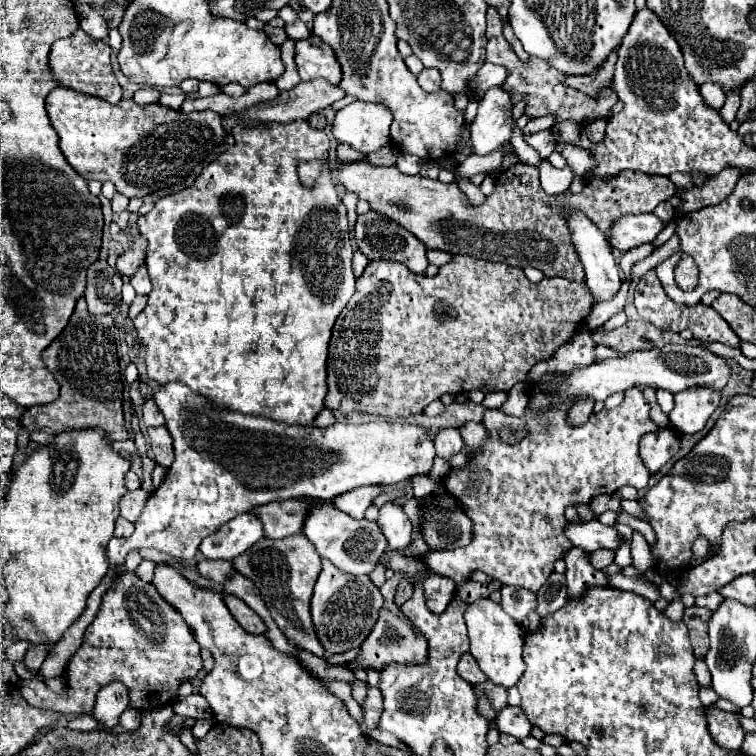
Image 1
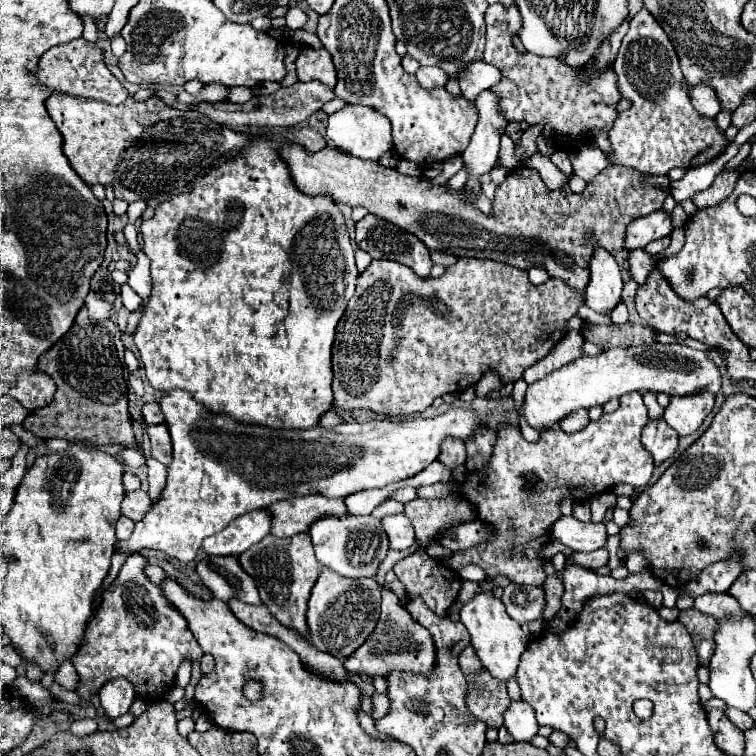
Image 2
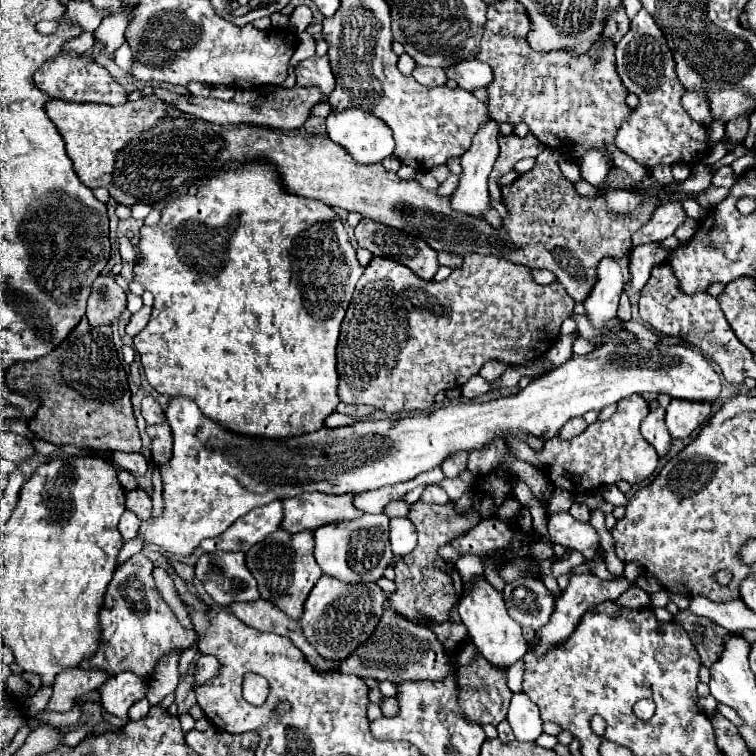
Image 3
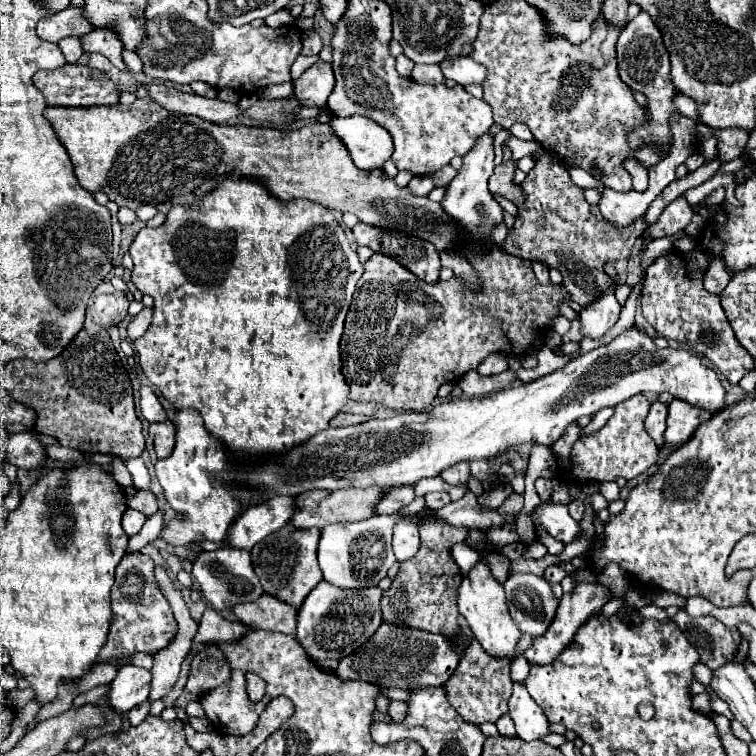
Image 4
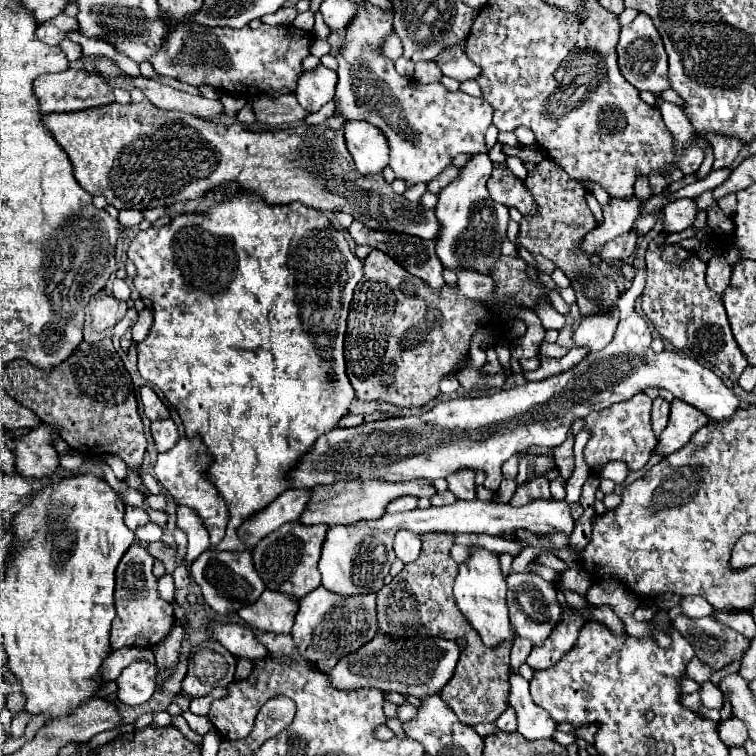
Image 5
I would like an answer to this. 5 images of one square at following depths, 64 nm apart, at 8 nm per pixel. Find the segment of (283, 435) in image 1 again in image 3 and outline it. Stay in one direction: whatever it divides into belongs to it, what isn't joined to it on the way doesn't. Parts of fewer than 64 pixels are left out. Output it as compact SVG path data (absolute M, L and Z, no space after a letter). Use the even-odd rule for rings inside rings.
M648 340L614 342L596 348L586 356L572 356L566 364L546 372L544 376L532 380L524 390L510 398L500 398L488 404L450 404L438 408L430 414L406 416L400 420L378 420L378 422L356 422L342 428L320 428L310 434L290 436L290 438L258 438L242 436L222 428L218 422L202 414L202 410L186 396L172 396L166 408L166 420L172 428L174 456L172 462L160 466L164 480L164 510L160 518L150 518L140 524L138 536L144 544L160 546L164 552L174 556L190 556L194 548L200 546L204 538L214 538L222 534L234 520L248 514L252 508L270 504L274 500L292 498L304 492L324 492L324 494L358 494L366 490L376 490L382 486L412 480L414 476L440 466L446 456L458 450L482 450L496 436L508 438L522 434L534 434L540 438L556 436L564 422L574 416L584 416L590 410L602 410L630 394L644 392L664 392L672 398L684 400L710 400L720 396L720 376L710 366L710 362L700 354L700 350L682 344L656 344Z

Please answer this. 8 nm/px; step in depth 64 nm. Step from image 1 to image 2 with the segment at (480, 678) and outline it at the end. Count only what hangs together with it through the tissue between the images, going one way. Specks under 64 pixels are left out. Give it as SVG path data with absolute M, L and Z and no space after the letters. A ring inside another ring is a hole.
M468 646L462 654L460 654L460 668L466 676L474 676L476 672L480 672L482 664L478 660L478 656L474 656L474 650Z

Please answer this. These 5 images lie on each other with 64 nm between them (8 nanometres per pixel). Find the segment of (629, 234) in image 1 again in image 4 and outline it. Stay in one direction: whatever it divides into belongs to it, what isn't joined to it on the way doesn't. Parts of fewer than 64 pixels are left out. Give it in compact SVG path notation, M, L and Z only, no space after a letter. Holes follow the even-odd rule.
M680 196L674 202L670 202L662 214L658 216L658 220L648 226L642 234L642 238L664 238L664 236L674 236L676 232L680 232L688 222L692 220L692 206Z

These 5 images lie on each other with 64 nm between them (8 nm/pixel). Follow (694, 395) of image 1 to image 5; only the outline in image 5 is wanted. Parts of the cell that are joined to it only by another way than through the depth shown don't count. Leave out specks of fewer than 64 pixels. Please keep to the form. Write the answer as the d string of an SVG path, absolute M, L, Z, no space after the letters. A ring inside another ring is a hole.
M674 400L670 406L668 426L658 438L656 452L662 456L668 456L668 454L680 450L682 446L686 446L690 442L692 434L698 428L702 428L706 422L708 422L708 416L704 412L700 412L698 408L682 402L682 400Z

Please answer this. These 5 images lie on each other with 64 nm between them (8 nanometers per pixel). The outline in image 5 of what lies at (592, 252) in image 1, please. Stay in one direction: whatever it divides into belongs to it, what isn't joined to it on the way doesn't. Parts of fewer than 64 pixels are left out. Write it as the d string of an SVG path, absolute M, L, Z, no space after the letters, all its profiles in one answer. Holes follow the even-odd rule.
M616 306L608 312L582 316L582 322L574 332L574 346L588 346L590 352L598 352L598 348L604 348L614 338L618 320L620 312Z

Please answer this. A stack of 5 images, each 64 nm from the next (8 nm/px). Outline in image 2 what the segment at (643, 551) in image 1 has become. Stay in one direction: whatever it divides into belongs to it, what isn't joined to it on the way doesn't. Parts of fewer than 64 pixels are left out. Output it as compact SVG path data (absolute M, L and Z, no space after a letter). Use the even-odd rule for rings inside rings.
M637 551L627 557L625 567L630 574L645 572L647 569L647 560L641 552Z

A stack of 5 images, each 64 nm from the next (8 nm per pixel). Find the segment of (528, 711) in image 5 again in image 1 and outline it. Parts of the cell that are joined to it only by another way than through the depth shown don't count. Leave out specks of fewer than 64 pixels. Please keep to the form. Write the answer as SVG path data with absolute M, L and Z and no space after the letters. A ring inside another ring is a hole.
M506 706L504 710L500 710L496 714L496 728L498 728L498 732L512 734L518 740L522 740L522 738L530 736L532 724L530 724L530 720L526 720L526 714L518 706Z

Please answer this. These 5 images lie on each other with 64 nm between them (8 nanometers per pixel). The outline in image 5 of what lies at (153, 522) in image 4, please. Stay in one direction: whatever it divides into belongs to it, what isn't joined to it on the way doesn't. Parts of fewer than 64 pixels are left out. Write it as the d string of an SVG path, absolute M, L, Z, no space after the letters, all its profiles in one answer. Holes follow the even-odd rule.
M148 522L146 526L138 528L138 532L134 532L134 534L136 534L136 542L138 544L150 544L150 542L160 540L162 528L158 524L154 524L154 522Z

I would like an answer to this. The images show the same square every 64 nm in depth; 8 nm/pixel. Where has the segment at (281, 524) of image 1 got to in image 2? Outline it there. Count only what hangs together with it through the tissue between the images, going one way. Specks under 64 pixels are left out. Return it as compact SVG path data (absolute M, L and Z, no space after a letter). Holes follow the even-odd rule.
M318 494L280 500L278 504L270 504L268 512L272 514L270 534L276 538L288 538L298 532L308 532L312 520L318 516L348 514L342 500L330 500Z

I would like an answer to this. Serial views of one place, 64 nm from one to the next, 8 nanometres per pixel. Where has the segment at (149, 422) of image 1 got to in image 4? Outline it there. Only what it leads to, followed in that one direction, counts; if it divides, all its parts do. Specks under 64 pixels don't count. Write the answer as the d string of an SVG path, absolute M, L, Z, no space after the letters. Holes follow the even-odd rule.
M142 386L140 388L140 408L142 408L142 416L148 422L164 422L164 420L168 420L162 404L158 402L158 398L152 392L150 386Z

